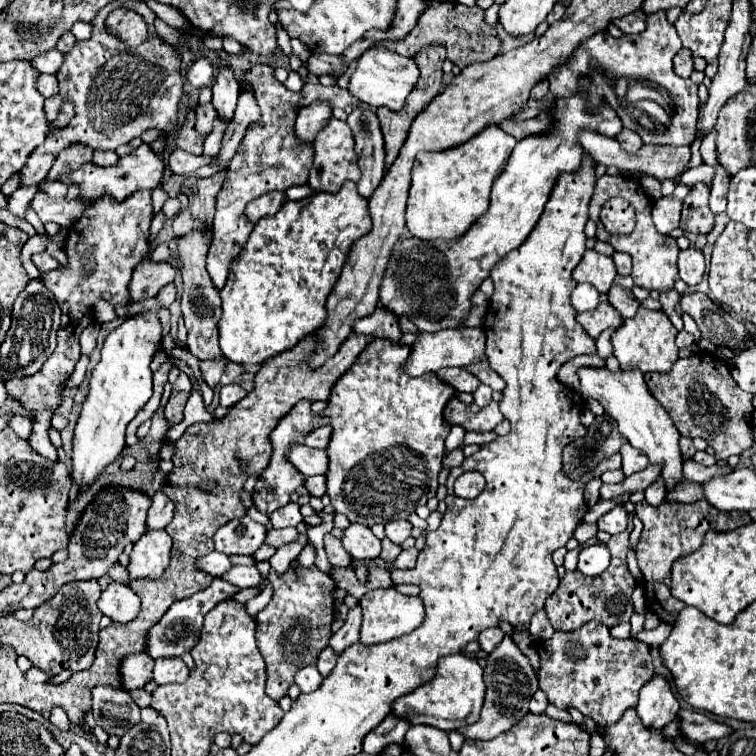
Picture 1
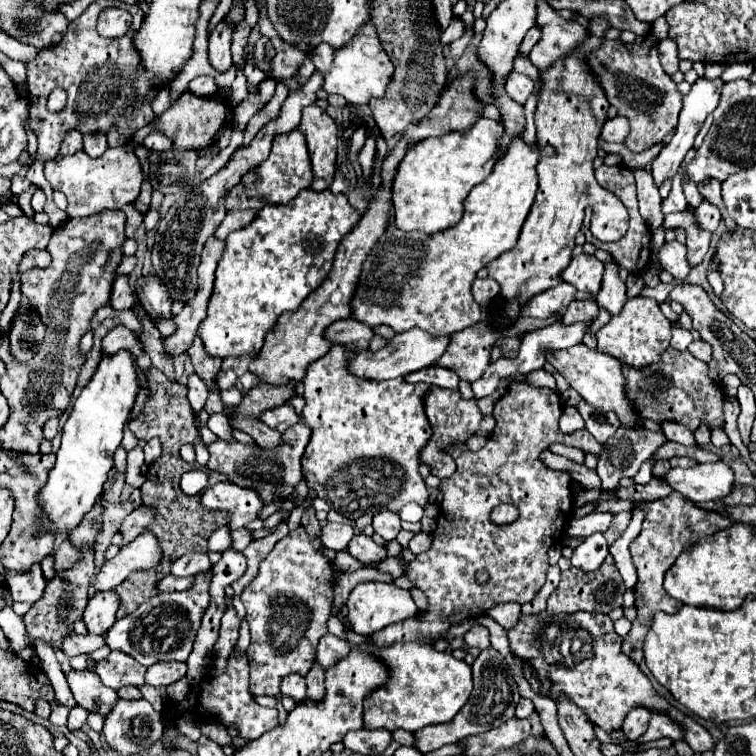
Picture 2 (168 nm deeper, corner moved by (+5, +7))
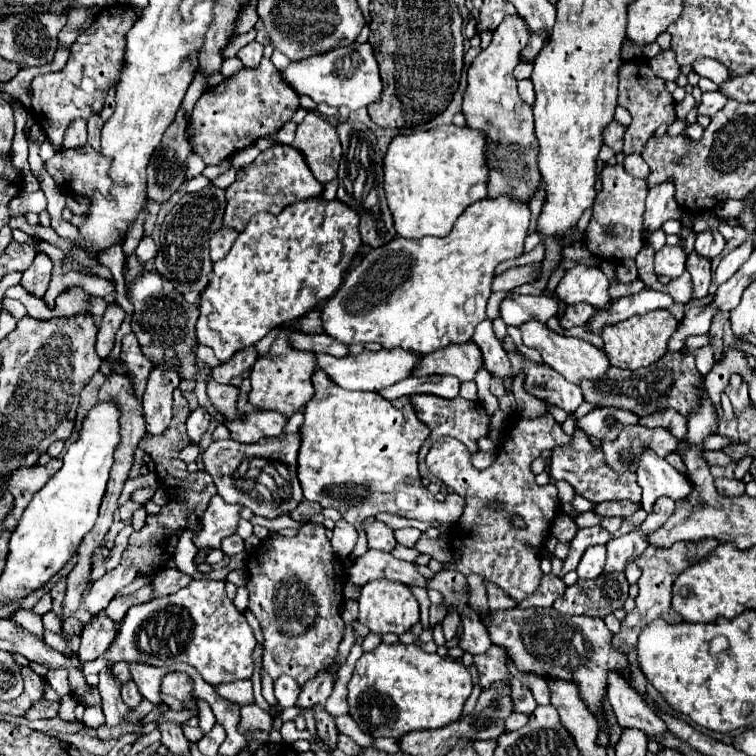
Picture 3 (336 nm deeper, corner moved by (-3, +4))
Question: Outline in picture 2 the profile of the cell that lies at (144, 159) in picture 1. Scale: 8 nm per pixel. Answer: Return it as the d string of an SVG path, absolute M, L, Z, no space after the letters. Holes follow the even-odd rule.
M124 147L108 149L98 159L92 159L84 151L78 151L70 157L58 155L46 163L44 175L54 191L62 191L68 197L68 217L88 217L106 209L120 211L124 205L132 203L138 197L142 185L140 163L136 155Z

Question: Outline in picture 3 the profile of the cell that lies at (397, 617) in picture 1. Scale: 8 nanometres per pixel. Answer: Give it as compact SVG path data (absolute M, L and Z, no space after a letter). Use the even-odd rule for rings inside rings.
M372 580L362 588L362 594L358 598L360 602L360 612L358 612L358 620L370 628L372 634L404 634L408 632L418 620L420 620L420 608L418 608L418 600L412 596L408 586L402 586L400 582L392 582L392 580Z

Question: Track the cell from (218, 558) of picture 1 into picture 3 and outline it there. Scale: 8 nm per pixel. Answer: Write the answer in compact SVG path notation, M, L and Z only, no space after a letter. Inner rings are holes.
M166 568L162 572L158 572L154 578L154 592L156 596L166 596L166 594L174 594L178 592L180 588L188 586L192 582L192 576L190 574L184 574L180 572L178 568Z

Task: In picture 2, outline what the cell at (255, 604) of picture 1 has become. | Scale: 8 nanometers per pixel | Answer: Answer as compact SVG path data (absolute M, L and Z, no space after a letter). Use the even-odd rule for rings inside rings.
M245 618L241 620L239 638L236 644L236 649L239 653L245 653L250 645L251 637L249 625Z

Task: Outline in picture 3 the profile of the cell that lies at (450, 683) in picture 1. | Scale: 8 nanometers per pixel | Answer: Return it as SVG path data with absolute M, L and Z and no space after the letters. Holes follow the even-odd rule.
M380 644L372 652L364 652L354 666L352 680L348 682L350 716L360 724L366 734L374 738L402 738L412 730L442 728L462 716L464 702L472 692L472 676L468 668L456 660L446 660L436 652L428 654L418 644Z

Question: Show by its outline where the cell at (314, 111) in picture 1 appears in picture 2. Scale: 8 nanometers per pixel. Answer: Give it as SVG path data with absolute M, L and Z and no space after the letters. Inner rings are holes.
M296 129L286 133L286 135L278 135L278 139L274 139L274 143L272 143L272 151L270 151L268 159L262 165L258 165L254 173L256 173L254 187L244 187L242 183L232 187L232 191L226 197L226 209L228 211L234 211L234 209L260 211L264 205L288 203L298 191L306 189L312 183L314 175L312 175L304 135Z

